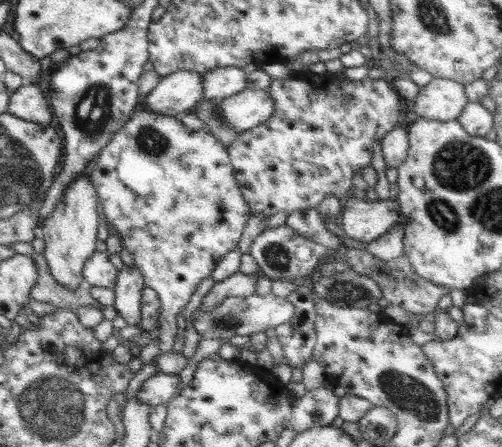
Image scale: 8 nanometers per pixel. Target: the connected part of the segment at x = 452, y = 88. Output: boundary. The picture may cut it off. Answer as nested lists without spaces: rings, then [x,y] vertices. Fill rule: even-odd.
[[[437,77],[419,89],[419,95],[413,99],[411,115],[449,121],[457,119],[467,103],[463,83]]]

